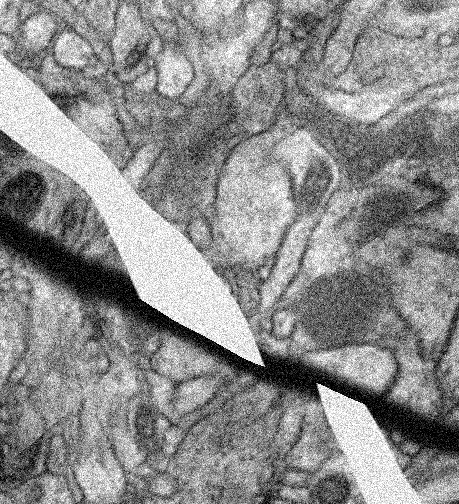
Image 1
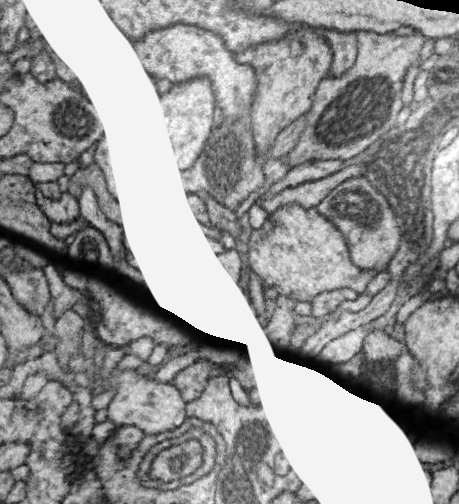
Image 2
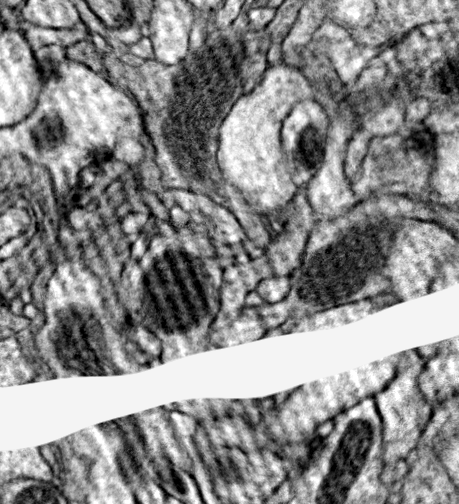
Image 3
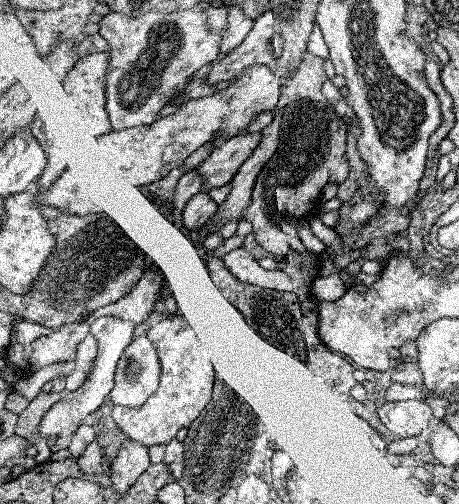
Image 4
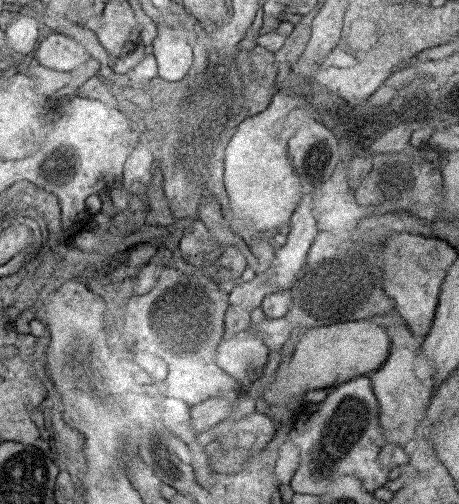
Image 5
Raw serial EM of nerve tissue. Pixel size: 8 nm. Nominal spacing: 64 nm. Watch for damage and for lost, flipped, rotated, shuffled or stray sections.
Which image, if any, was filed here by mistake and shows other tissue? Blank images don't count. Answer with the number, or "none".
none

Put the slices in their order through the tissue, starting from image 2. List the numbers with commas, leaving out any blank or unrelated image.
2, 1, 5, 3, 4

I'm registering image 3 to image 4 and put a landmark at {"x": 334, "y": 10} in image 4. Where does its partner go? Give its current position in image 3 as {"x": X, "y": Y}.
{"x": 165, "y": 455}

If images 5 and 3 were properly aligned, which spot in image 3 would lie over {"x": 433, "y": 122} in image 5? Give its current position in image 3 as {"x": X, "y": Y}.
{"x": 427, "y": 101}

